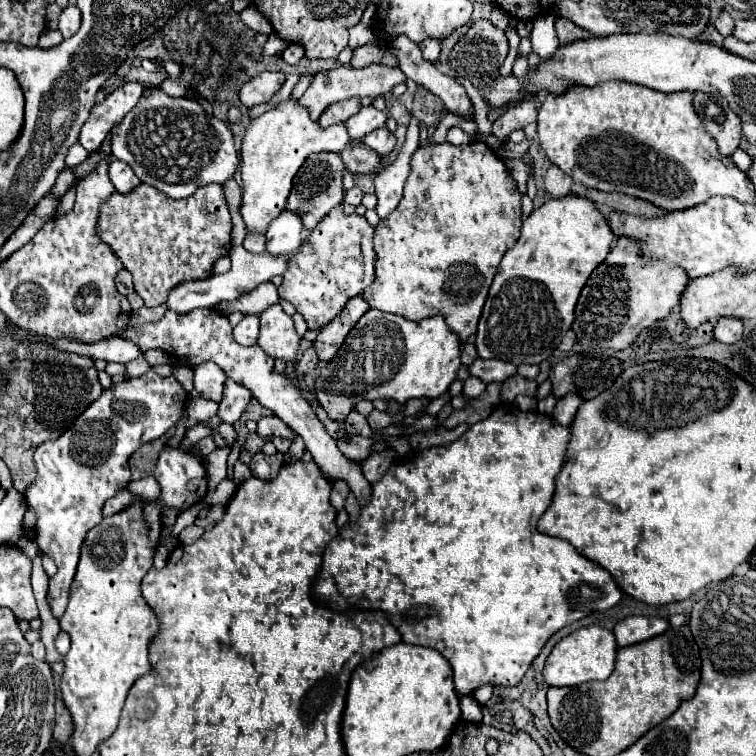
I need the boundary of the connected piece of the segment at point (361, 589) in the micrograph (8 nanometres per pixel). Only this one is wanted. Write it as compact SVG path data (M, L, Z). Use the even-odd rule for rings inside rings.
M497 405L493 413L471 425L469 431L453 441L451 445L431 447L421 451L411 463L405 465L391 465L391 469L385 473L385 477L377 483L373 483L373 497L367 507L361 509L361 517L353 525L345 525L339 535L327 545L323 567L319 571L319 577L313 587L313 597L319 603L325 603L333 607L333 611L347 611L347 609L381 609L389 615L391 623L397 627L405 643L423 645L437 649L453 667L455 677L455 691L459 695L473 693L477 687L491 683L491 685L517 685L525 671L529 669L531 661L541 653L545 641L559 631L565 625L571 625L577 619L583 619L585 615L593 611L605 611L619 603L623 597L623 591L619 585L615 585L615 579L611 579L609 571L603 571L597 563L591 563L585 555L579 555L575 547L561 539L561 537L549 537L541 531L537 531L537 523L541 515L551 505L553 493L555 493L555 477L563 469L565 455L567 455L567 443L569 443L569 427L563 427L555 423L553 417L537 413L537 411L519 411L515 405Z

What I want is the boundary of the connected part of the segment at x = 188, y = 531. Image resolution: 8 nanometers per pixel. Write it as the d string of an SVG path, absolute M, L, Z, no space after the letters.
M194 524L191 526L186 527L181 531L179 534L179 541L183 545L189 545L191 543L194 543L201 535L203 535L204 529L195 526Z

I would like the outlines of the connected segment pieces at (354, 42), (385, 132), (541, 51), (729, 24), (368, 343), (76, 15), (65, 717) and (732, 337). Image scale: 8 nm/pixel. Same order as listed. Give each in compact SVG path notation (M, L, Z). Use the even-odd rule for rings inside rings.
M357 23L349 33L351 33L351 35L349 35L349 47L351 47L351 49L357 49L357 47L361 47L361 45L365 45L365 43L373 41L371 29L363 27L361 23Z
M381 127L381 129L375 129L369 135L365 135L361 139L361 143L365 143L369 149L377 151L379 155L389 155L395 147L395 135L387 127Z
M539 15L533 21L533 31L531 31L531 43L533 51L541 57L547 59L547 55L553 55L559 49L559 39L555 35L555 17L553 15Z
M723 9L723 11L721 11L721 15L715 19L715 23L713 23L713 25L717 27L717 31L719 31L723 37L731 35L731 31L733 31L733 19L731 19L729 11L727 11L727 9Z
M369 309L349 331L337 357L321 367L315 395L333 421L345 421L357 399L395 399L399 403L413 397L435 399L455 381L459 365L461 339L455 331L449 331L441 315L409 321Z
M69 5L69 7L65 7L61 11L61 15L59 15L59 31L63 33L65 39L77 33L79 23L81 23L81 11L77 7Z
M61 699L55 701L55 711L57 711L57 725L53 729L53 739L59 741L59 743L69 743L71 735L75 731L73 717L71 717L69 709L65 707L65 703Z
M721 317L715 325L715 339L721 343L737 343L743 336L743 322L732 317Z

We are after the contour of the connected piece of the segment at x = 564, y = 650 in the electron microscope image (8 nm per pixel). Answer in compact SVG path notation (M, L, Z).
M585 627L579 629L567 637L563 637L547 657L543 677L547 685L551 687L563 687L563 685L581 685L585 681L605 681L613 673L613 661L615 661L615 635L609 629L603 627Z

